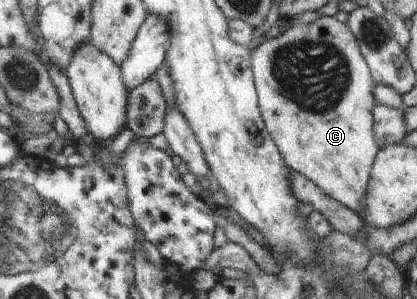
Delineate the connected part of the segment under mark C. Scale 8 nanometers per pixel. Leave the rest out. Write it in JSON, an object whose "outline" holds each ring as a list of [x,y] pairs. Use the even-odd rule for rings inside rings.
{"outline":[[[321,16],[317,20],[309,24],[299,23],[291,27],[283,34],[270,39],[269,41],[257,42],[251,49],[251,71],[254,77],[254,86],[258,97],[258,106],[266,125],[267,131],[271,139],[275,142],[283,161],[289,169],[305,176],[310,182],[313,182],[323,193],[341,203],[342,206],[348,207],[354,211],[359,217],[364,213],[364,200],[366,199],[366,189],[370,178],[370,171],[374,164],[378,145],[375,141],[374,134],[374,117],[372,109],[376,104],[373,97],[374,81],[371,77],[370,69],[366,64],[365,58],[361,55],[357,40],[352,34],[347,24],[337,20],[335,16]]]}

